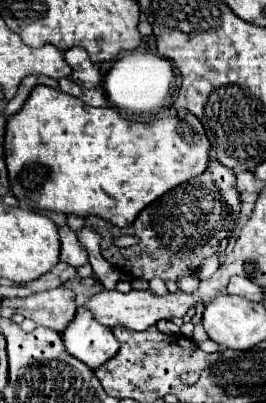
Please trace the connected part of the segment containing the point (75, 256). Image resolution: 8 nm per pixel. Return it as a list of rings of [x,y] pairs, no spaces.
[[[61,228],[59,236],[61,236],[61,260],[75,268],[85,266],[89,262],[87,250],[79,244],[75,232],[71,228]]]

